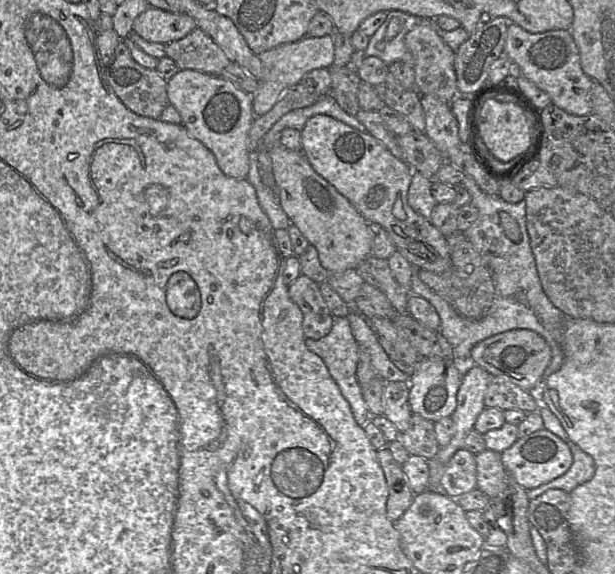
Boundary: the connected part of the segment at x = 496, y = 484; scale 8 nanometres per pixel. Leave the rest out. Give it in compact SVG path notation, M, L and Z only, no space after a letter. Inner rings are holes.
M485 449L475 455L477 489L489 499L496 498L508 486L509 473L505 469L501 453Z

